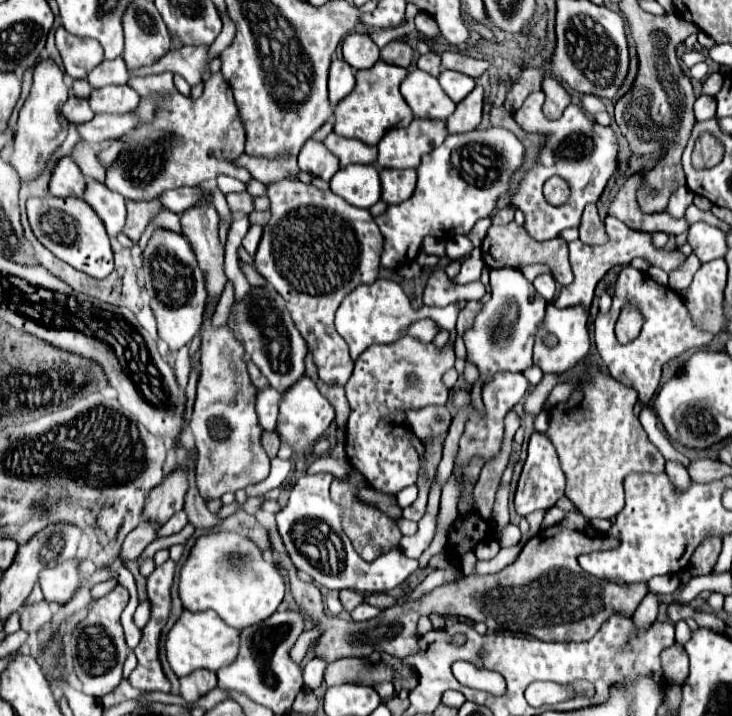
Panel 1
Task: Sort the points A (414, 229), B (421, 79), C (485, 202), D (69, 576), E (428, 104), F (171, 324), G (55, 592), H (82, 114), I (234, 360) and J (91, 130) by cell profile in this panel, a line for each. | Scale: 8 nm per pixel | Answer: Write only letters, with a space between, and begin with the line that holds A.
A C
B E
D G
F
H
I
J

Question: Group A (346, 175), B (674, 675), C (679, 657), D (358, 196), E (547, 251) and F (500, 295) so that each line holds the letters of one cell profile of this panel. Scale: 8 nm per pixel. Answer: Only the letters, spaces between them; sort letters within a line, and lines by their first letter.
A D
B C
E
F

